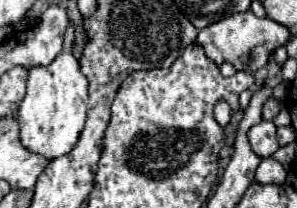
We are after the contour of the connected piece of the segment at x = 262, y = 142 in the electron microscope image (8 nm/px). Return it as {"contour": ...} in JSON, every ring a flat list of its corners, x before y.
{"contour":[[258,122,248,130,248,142,254,154,258,154,260,158,268,158,272,156,280,146,276,142,276,126,272,122]]}

